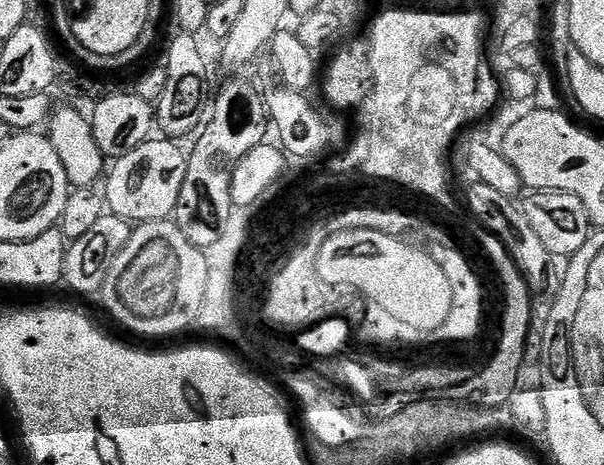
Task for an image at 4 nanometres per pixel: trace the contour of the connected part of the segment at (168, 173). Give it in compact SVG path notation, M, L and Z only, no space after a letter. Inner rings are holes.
M152 137L114 160L105 175L106 210L135 225L170 220L177 209L177 197L181 194L181 185L185 185L187 172L188 152L179 147L182 146L174 139Z

